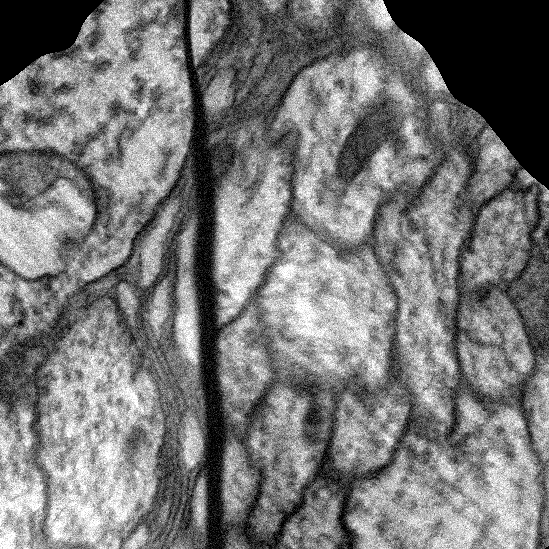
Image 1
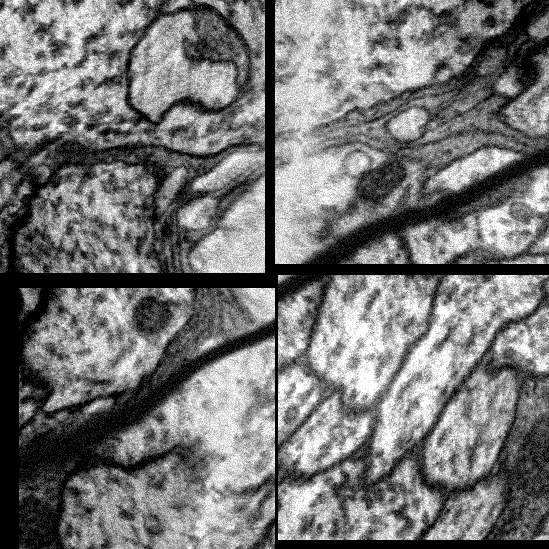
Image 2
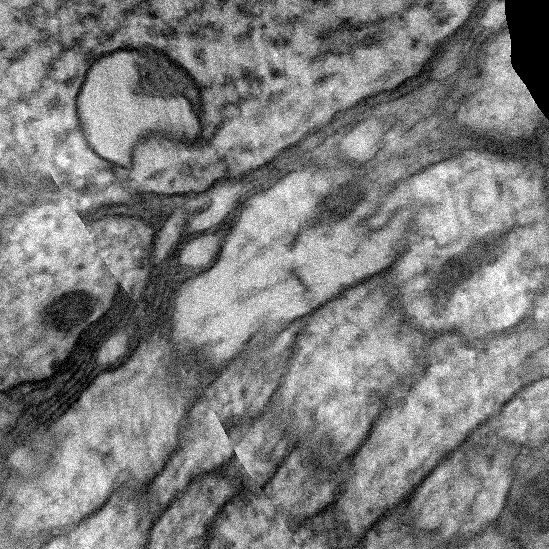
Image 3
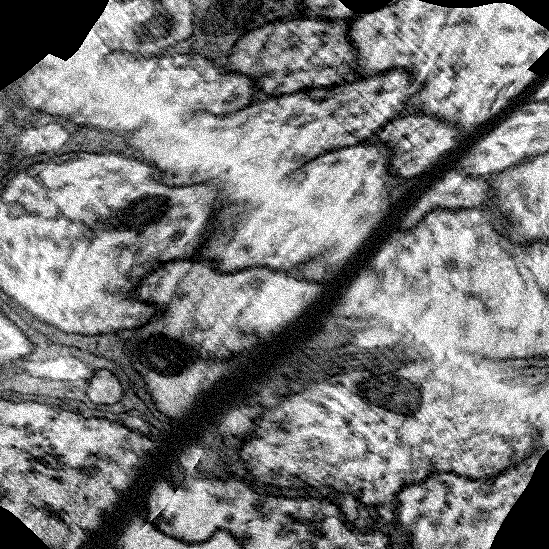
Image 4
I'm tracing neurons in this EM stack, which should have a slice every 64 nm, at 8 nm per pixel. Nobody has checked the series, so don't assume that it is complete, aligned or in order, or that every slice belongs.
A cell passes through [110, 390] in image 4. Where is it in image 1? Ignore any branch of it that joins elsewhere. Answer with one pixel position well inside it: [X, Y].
[219, 94]

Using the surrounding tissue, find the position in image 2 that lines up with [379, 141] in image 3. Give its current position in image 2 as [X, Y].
[416, 131]

